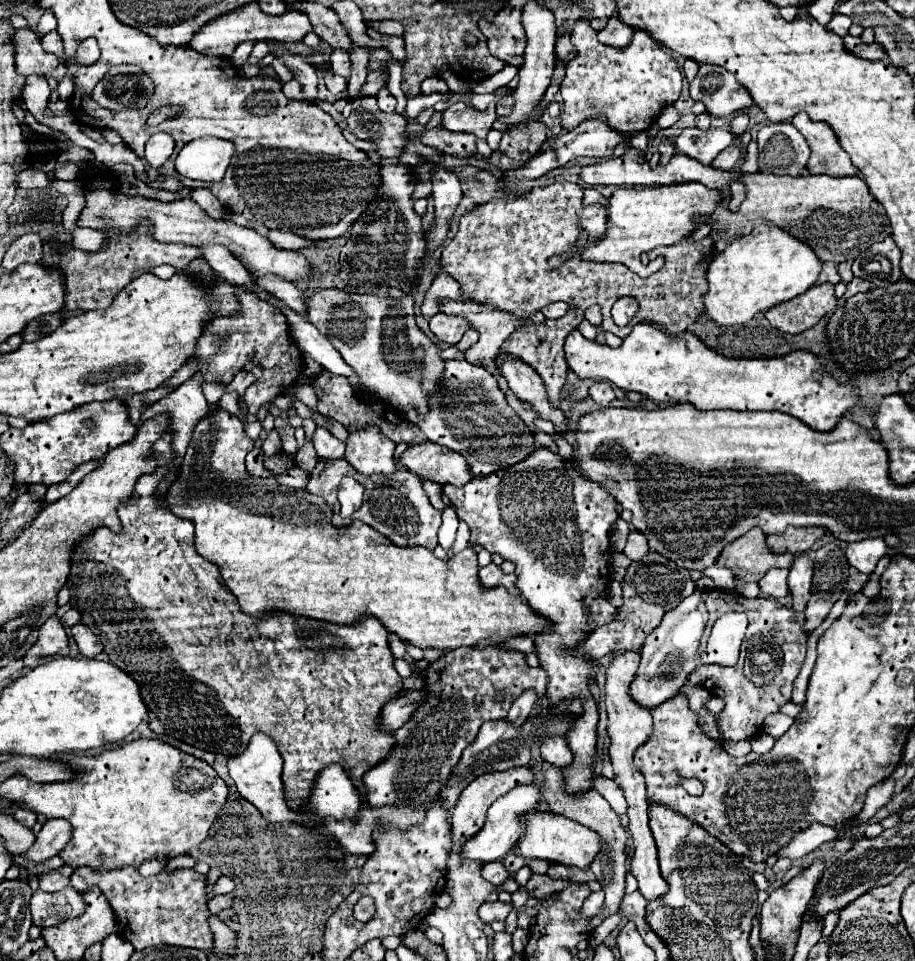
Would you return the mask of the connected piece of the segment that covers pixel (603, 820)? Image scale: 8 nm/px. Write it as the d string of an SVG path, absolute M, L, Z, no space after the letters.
M542 762L542 772L544 772L542 796L550 804L550 808L556 814L564 814L564 816L568 816L568 818L580 822L582 826L586 826L586 828L590 828L590 830L600 834L600 838L602 838L602 852L594 858L590 870L594 872L594 876L600 882L602 890L606 892L606 914L618 912L618 908L622 904L622 896L626 894L624 886L626 886L626 874L628 874L628 870L626 870L626 852L624 852L628 836L626 836L626 830L620 826L618 814L610 808L610 804L596 790L590 790L586 794L576 794L576 796L566 794L564 782L562 782L562 772L560 772L558 766Z

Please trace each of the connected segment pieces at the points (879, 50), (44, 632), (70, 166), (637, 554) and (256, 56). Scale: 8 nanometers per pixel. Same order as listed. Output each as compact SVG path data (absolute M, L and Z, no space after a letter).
M850 34L844 36L844 48L854 52L854 56L864 58L864 60L884 60L886 58L882 44L878 44L878 42L866 44L862 38L856 38L856 36L850 36Z
M50 616L40 628L40 636L38 636L36 644L26 652L24 664L30 668L38 660L56 656L62 650L68 650L68 634L66 634L60 618L58 616Z
M68 163L62 166L55 174L55 178L62 181L72 181L76 179L79 167L75 163Z
M632 530L630 536L628 536L624 554L626 554L630 560L642 560L644 554L648 554L648 552L650 552L650 548L648 548L646 536L642 536L642 532L638 532L638 530Z
M256 42L254 44L254 50L252 50L252 54L250 54L250 58L248 58L246 64L258 64L268 52L270 52L270 48L268 48L266 42Z

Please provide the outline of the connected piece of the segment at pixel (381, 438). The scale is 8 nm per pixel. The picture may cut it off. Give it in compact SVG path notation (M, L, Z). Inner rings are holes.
M378 426L348 428L346 460L364 476L370 474L394 474L394 448L396 444L386 438Z

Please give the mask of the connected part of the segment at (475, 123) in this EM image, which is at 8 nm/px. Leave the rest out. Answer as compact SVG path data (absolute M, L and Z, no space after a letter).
M454 102L442 112L442 126L452 132L468 132L476 138L486 138L486 134L492 130L492 124L496 122L496 110L494 106L488 106L486 110L476 110L472 106L466 106L462 102Z

